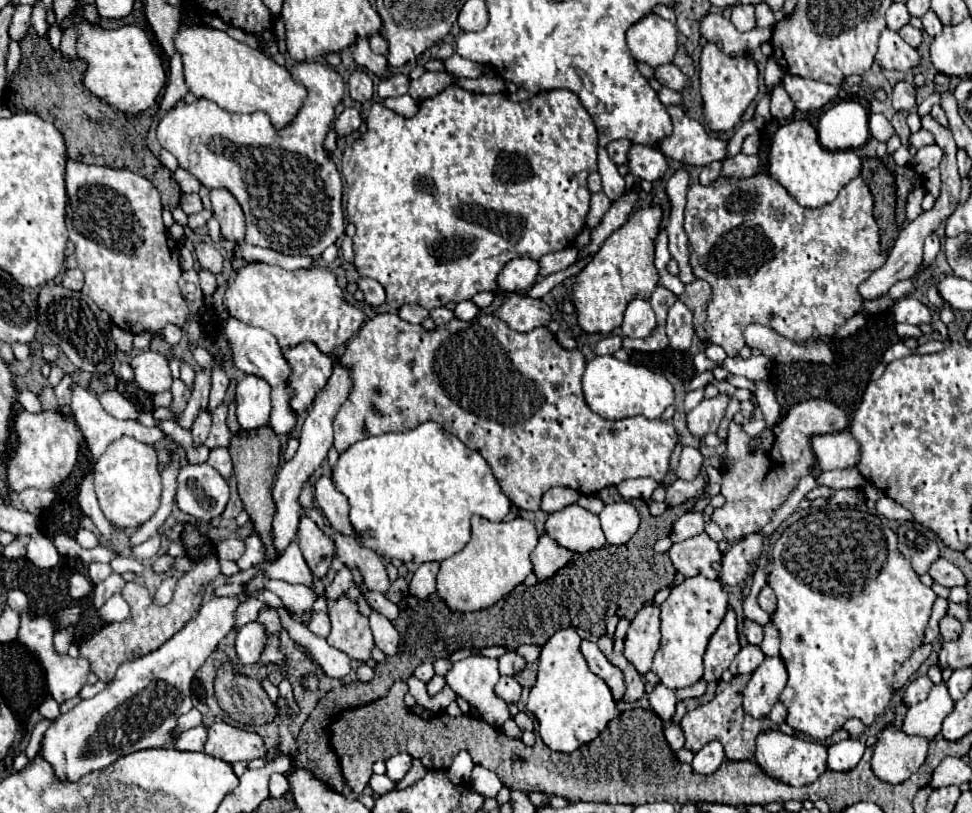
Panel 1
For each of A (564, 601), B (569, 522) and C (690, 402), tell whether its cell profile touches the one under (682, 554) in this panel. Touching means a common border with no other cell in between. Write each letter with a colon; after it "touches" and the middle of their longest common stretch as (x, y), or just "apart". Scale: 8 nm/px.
A: touches (671, 562)
B: apart
C: apart

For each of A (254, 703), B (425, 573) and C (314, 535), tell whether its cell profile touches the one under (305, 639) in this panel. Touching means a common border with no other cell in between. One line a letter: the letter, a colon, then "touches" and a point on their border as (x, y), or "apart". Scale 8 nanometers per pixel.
A: apart
B: apart
C: apart

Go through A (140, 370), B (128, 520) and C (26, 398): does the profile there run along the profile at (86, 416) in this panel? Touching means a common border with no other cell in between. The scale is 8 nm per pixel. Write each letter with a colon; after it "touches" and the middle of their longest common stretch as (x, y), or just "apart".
A: apart
B: touches (117, 439)
C: apart

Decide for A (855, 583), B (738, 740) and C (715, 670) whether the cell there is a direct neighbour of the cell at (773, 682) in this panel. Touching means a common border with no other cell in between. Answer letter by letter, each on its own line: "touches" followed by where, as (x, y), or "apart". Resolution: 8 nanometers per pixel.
A: touches (787, 676)
B: touches (742, 704)
C: apart

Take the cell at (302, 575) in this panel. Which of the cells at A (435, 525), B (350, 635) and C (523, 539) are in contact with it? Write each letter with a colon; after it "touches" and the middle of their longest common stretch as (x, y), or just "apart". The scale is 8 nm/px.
A: apart
B: apart
C: apart

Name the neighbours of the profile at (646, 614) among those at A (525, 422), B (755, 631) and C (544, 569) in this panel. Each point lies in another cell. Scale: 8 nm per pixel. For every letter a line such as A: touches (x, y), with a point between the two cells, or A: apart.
A: apart
B: apart
C: apart

